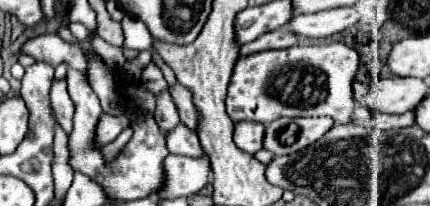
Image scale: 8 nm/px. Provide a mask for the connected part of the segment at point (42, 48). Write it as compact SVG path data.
M57 33L55 35L39 35L21 45L21 53L35 57L35 61L47 61L55 69L61 63L67 63L71 69L85 71L87 61L77 45L65 43Z

